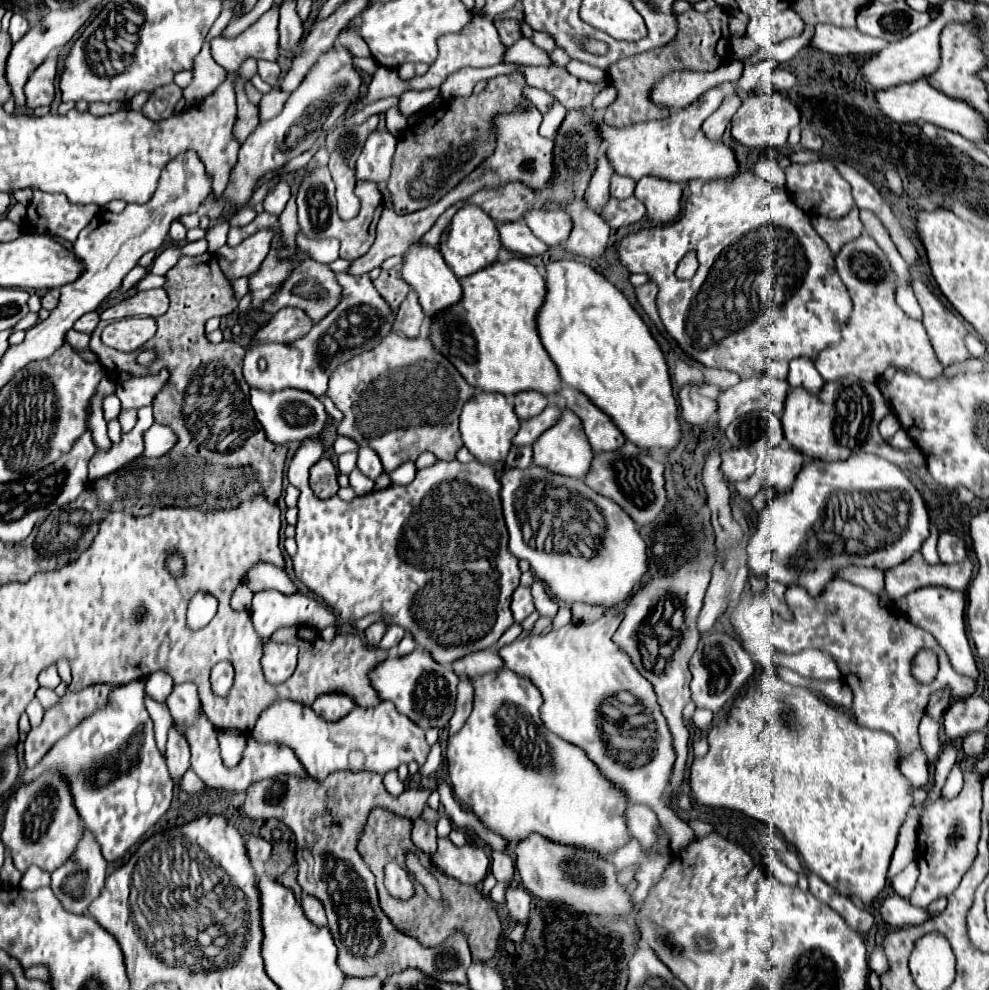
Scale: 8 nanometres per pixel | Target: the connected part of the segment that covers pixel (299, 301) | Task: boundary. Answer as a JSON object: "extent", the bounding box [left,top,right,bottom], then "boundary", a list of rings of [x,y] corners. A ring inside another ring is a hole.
{"extent":[261,260,341,322],"boundary":[[[305,260],[297,264],[297,270],[293,270],[293,274],[285,280],[285,286],[281,286],[281,290],[277,290],[277,294],[273,294],[273,298],[269,298],[269,302],[265,302],[261,310],[267,314],[275,314],[285,306],[299,306],[313,318],[313,322],[319,322],[329,310],[335,308],[339,298],[341,298],[341,286],[335,274],[329,270],[329,266],[313,260]]]}

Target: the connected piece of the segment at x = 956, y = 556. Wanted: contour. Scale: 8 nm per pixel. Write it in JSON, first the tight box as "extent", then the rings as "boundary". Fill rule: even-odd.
{"extent":[937,532,967,564],"boundary":[[[941,532],[941,536],[939,536],[939,544],[937,544],[937,550],[939,550],[939,558],[941,558],[943,564],[961,562],[963,558],[967,558],[965,542],[963,542],[959,536],[949,534],[949,532]]]}

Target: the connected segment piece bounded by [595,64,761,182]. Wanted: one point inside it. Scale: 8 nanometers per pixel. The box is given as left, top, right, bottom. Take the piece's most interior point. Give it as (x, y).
(674, 148)

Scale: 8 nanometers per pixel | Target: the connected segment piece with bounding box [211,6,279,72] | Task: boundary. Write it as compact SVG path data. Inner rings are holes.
M279 6L267 10L255 24L235 38L217 36L211 40L213 60L227 72L235 72L247 58L277 60Z

